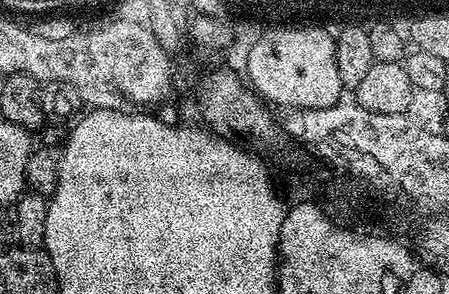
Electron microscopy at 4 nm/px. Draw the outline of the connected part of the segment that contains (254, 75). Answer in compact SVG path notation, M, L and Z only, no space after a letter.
M268 26L259 33L253 46L247 49L248 76L246 80L249 85L265 101L271 105L281 104L281 109L309 108L318 110L326 106L334 106L341 103L342 94L346 89L342 78L338 78L338 62L334 62L334 46L336 41L332 32L325 32L317 27L311 26Z

